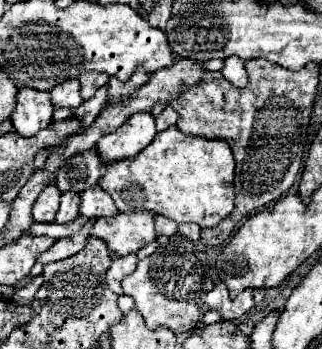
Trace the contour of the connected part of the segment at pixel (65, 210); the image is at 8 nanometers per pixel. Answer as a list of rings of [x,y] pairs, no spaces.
[[[64,193],[54,221],[56,223],[70,223],[76,215],[78,215],[78,195],[76,193]]]

